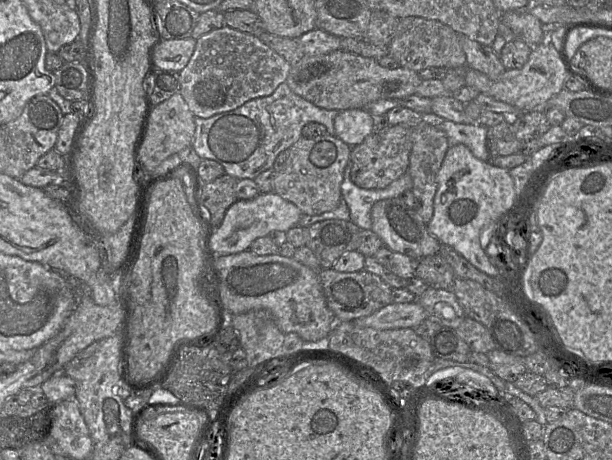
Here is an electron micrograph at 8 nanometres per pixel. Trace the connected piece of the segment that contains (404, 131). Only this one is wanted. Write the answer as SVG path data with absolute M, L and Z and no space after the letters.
M390 125L373 132L361 144L351 148L351 180L363 189L383 189L407 172L411 150L412 128L409 126Z

